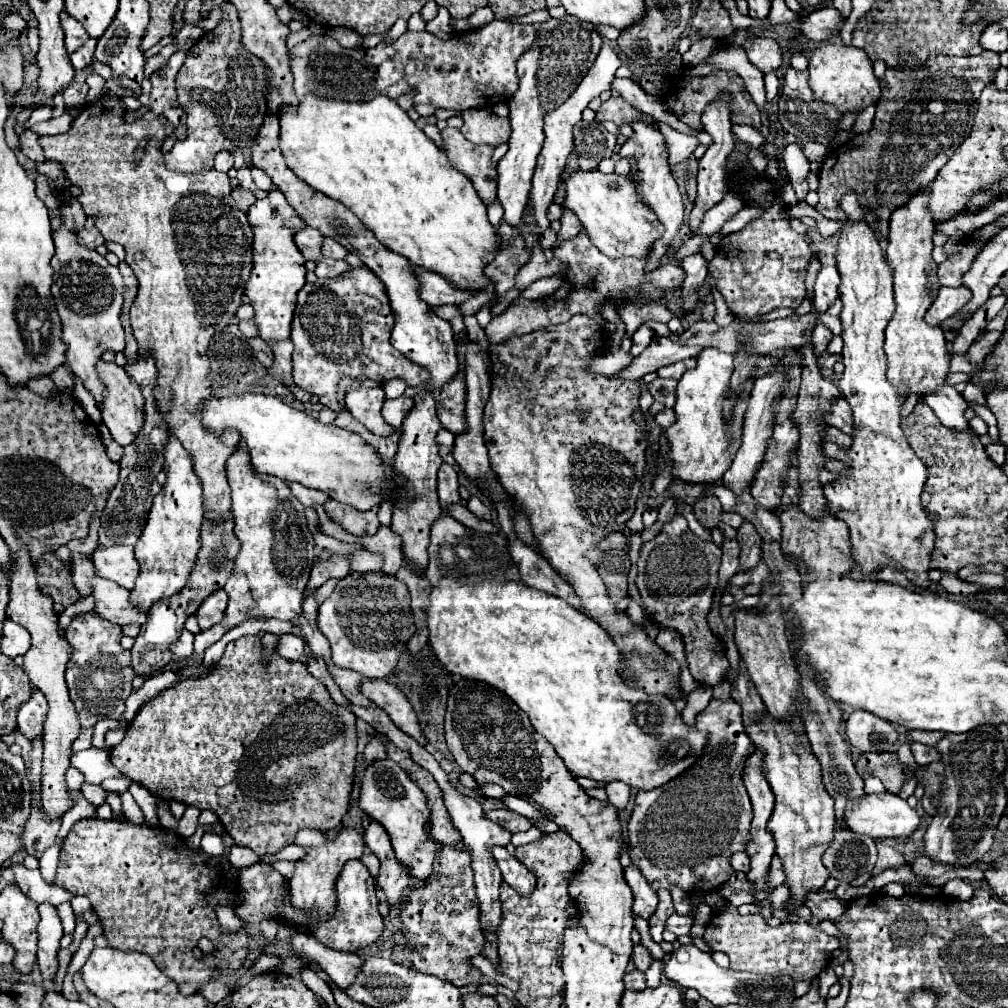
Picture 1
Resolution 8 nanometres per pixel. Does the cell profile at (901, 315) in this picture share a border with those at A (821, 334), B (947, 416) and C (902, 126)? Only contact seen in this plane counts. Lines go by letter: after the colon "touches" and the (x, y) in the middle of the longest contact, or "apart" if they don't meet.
A: apart
B: touches (933, 392)
C: touches (907, 201)

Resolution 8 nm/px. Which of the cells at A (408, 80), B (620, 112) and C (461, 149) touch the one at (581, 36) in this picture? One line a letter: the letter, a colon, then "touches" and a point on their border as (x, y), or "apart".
A: touches (516, 66)
B: apart
C: touches (496, 183)

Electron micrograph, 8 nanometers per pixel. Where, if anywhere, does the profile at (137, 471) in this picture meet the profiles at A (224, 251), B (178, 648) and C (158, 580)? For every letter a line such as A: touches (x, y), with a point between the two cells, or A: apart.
A: touches (153, 392)
B: apart
C: touches (147, 515)

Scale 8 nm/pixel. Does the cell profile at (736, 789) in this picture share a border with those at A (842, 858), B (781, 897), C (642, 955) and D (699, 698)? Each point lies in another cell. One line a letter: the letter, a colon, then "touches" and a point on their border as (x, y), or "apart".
A: apart
B: apart
C: apart
D: touches (701, 711)

